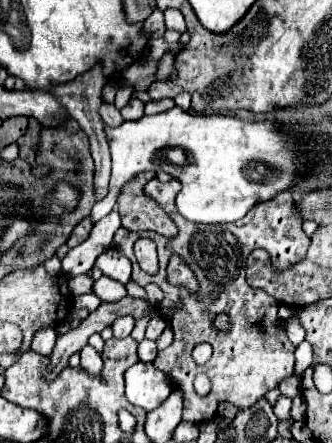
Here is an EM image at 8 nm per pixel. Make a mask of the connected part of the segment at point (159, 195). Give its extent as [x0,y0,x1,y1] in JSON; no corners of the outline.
[113,178,309,422]

